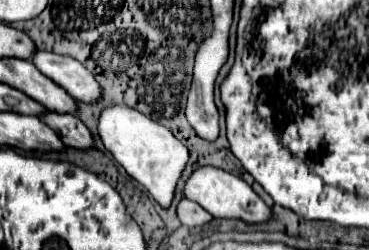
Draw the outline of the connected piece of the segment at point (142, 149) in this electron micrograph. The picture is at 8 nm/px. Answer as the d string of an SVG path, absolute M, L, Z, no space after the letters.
M112 105L98 117L98 135L112 157L126 169L126 173L142 183L162 207L168 207L172 203L178 177L188 163L188 151L170 131L164 131L164 125L158 125L132 107Z

